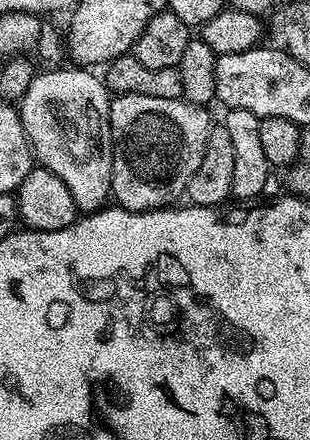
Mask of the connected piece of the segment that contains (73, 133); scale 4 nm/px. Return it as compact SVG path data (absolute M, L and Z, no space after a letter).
M51 68L48 74L43 72L36 73L35 78L29 84L29 88L24 92L23 97L18 99L17 109L19 112L19 119L23 125L23 131L27 137L27 142L31 145L33 151L33 158L40 167L47 169L53 175L60 177L62 183L66 188L69 188L69 193L73 196L78 209L83 212L94 212L102 210L108 205L111 198L111 177L113 176L113 148L111 147L111 121L109 120L109 112L111 111L112 95L109 93L107 87L104 85L104 79L97 76L94 78L94 73L79 72L83 74L62 74L61 71L55 70L59 68Z

